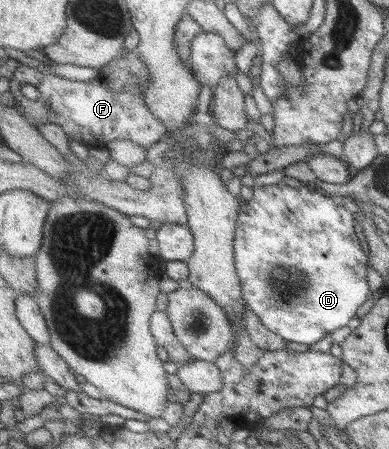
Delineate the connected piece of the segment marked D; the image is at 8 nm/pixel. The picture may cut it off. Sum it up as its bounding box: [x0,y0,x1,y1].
[234,184,371,345]

